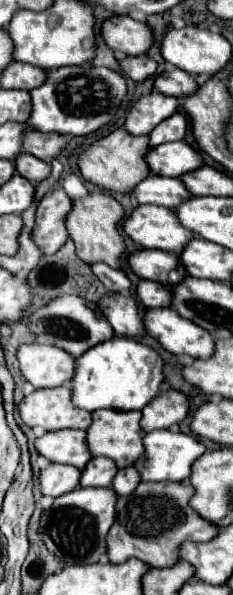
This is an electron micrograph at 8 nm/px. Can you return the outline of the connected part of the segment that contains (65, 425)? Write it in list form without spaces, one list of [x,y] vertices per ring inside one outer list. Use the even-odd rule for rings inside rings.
[[[69,385],[53,389],[35,389],[19,403],[19,417],[29,427],[43,427],[45,431],[57,429],[87,429],[91,413],[77,409],[71,403]]]

